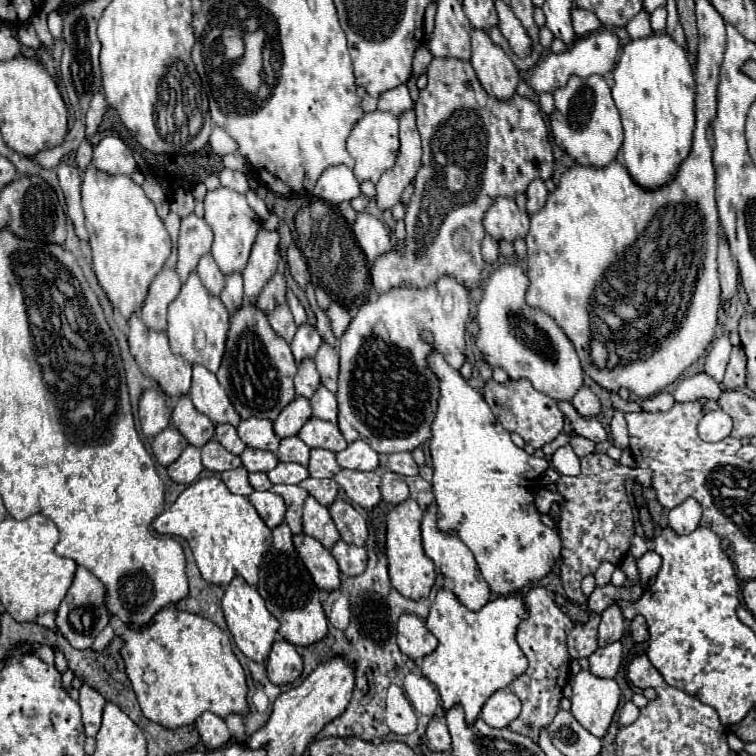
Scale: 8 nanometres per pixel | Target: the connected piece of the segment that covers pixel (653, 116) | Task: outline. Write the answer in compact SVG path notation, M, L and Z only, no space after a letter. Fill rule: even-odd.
M668 35L630 41L616 63L612 97L624 125L624 163L640 187L662 187L674 179L692 147L696 83L686 51Z

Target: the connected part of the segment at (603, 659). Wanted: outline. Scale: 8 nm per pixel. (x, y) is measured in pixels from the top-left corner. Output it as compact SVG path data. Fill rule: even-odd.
M614 641L606 647L598 647L590 655L590 671L602 678L615 678L623 660L623 648L620 641Z

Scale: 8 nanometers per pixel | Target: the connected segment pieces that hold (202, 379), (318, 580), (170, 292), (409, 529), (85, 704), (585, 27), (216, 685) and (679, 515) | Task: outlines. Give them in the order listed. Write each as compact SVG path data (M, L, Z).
M194 365L190 399L194 407L214 423L230 423L234 427L240 423L240 415L234 411L224 387L218 383L216 375L202 365Z
M298 533L298 535L294 535L294 547L296 547L300 559L304 563L308 561L306 567L318 589L334 591L340 587L342 577L340 577L338 563L332 557L332 553L322 547L322 543L318 543L314 537L310 537L306 533Z
M162 269L150 283L148 297L142 307L142 321L154 331L166 329L166 309L176 299L182 283L174 269Z
M406 499L404 503L396 505L386 517L386 527L388 527L386 557L388 557L390 583L400 595L406 595L408 599L428 597L428 593L434 585L434 579L436 579L434 561L430 557L426 557L426 553L422 549L420 523L422 523L422 509L418 507L418 503L414 499Z
M82 685L80 687L80 709L82 709L82 721L84 721L84 729L86 729L86 735L90 737L96 737L98 729L100 729L100 721L102 721L102 711L104 711L104 697L92 689L90 685Z
M572 7L572 21L574 21L574 31L576 35L584 35L588 31L594 31L600 27L598 17L582 7Z
M166 607L160 613L156 613L154 623L144 629L126 629L122 635L126 641L122 649L122 657L126 663L128 679L134 687L134 693L138 697L138 703L142 707L142 713L162 727L182 727L192 725L202 713L210 711L222 719L226 719L230 713L248 715L250 707L246 701L248 685L246 685L246 673L236 659L228 635L214 625L210 619L204 619L200 615L192 615L186 611L178 611L176 607Z
M686 499L682 505L670 511L668 523L678 535L688 535L700 525L700 517L702 517L700 503L696 499Z

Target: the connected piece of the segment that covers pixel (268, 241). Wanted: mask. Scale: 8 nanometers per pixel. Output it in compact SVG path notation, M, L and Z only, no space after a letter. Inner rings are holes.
M260 227L252 253L250 253L250 259L248 259L248 265L242 271L244 293L252 303L256 301L258 293L262 291L262 287L268 283L268 279L276 271L276 265L280 261L278 243L280 243L278 231L268 231L268 229Z

